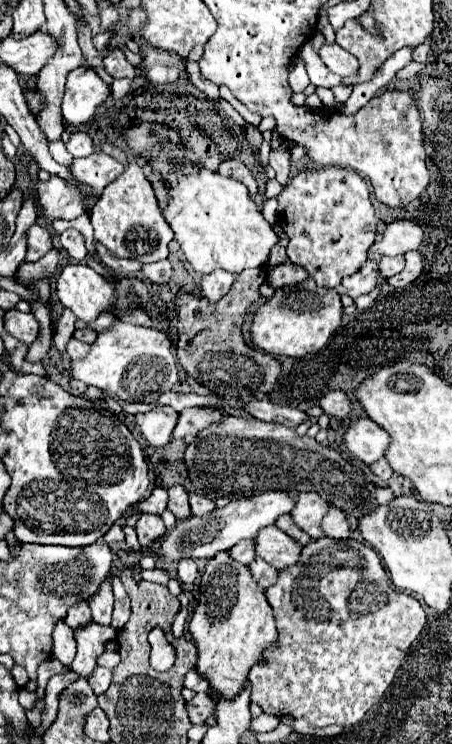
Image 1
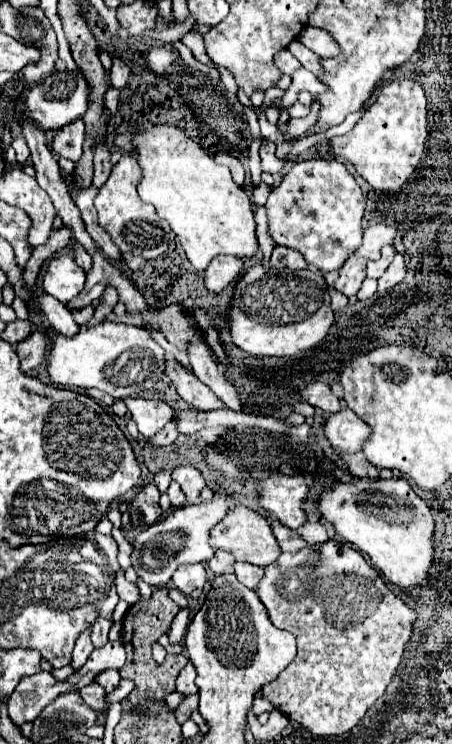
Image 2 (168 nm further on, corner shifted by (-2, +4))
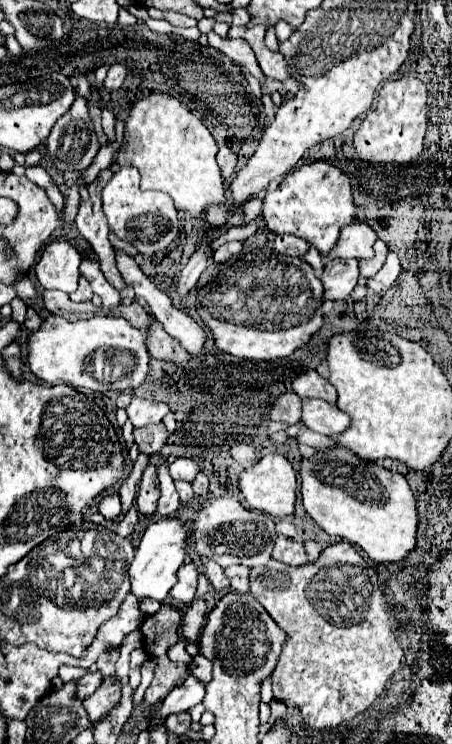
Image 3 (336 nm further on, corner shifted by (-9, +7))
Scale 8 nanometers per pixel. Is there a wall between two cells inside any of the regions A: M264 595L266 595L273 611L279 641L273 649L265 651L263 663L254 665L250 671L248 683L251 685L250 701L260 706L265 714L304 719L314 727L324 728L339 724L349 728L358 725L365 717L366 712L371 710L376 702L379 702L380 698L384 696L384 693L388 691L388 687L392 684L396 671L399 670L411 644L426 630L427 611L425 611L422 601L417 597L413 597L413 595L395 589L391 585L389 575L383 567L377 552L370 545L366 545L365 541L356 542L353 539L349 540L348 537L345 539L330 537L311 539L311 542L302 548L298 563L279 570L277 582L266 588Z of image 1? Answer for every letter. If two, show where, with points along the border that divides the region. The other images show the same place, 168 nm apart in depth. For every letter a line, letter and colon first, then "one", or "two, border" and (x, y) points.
A: one

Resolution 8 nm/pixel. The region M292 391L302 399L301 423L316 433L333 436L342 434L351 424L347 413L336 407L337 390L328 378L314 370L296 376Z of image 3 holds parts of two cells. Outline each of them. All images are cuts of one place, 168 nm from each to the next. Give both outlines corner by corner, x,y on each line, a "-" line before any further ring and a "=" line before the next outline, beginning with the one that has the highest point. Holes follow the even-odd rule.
305,370
293,379
291,387
302,400
318,398
336,405
337,390
329,383
328,378
324,378
317,371
=
318,398
302,400
300,420
316,433
328,436
342,434
351,424
347,413

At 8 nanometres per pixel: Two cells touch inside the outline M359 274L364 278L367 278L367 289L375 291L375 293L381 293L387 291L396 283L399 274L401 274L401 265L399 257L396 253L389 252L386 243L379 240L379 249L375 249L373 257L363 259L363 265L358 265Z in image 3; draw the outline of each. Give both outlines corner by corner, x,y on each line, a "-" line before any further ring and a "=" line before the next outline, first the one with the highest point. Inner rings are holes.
379,240
379,249
375,249
373,257
363,259
363,265
358,265
359,274
364,278
375,275
383,266
383,263
385,263
385,258
387,258
388,253
390,252
386,243
=
390,252
387,254
381,269
375,275
367,278
366,288
375,291
375,293
387,291
396,283
401,271
398,255

